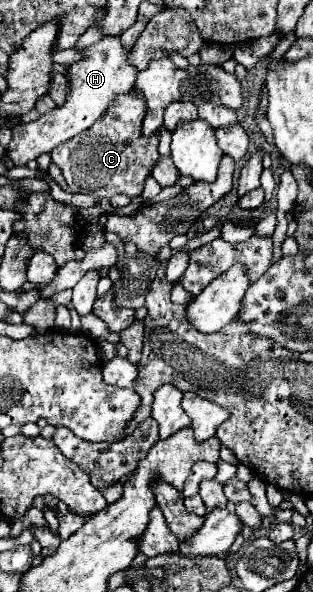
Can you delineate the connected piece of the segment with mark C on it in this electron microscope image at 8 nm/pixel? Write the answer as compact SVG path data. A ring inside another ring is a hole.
M132 87L128 93L116 95L106 113L88 131L76 135L76 139L70 139L68 143L62 143L50 153L52 161L60 167L70 193L84 193L96 199L110 199L118 193L138 197L142 193L146 177L160 159L160 133L150 137L142 135L146 111L148 107L144 97Z

